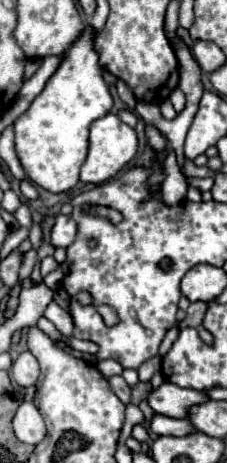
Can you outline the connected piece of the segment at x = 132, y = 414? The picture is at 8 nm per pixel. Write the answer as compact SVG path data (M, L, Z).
M128 404L125 410L125 420L121 431L120 442L124 442L124 436L130 436L134 425L141 424L144 421L144 416L138 406Z

